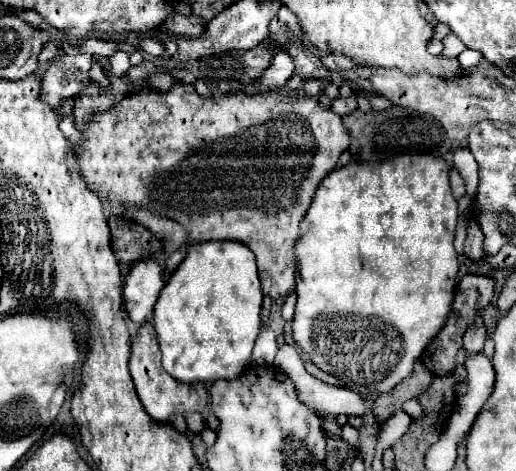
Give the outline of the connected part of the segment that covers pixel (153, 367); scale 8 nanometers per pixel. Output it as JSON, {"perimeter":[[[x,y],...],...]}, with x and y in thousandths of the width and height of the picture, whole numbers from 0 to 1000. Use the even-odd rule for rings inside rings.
{"perimeter":[[[295,679],[275,688],[264,718],[256,722],[256,756],[252,756],[252,794],[267,832],[267,845],[283,870],[283,879],[310,900],[329,896],[337,879],[368,879],[368,875],[395,875],[403,862],[403,832],[395,815],[349,815],[326,790],[318,790],[310,773],[310,735],[306,735],[306,713],[298,701]]]}

